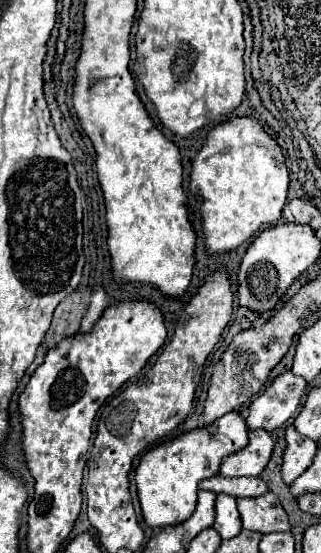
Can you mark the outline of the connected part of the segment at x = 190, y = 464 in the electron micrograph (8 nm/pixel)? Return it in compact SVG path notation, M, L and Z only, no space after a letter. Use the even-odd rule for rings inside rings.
M239 411L225 413L213 425L191 429L175 439L149 449L135 469L137 495L141 501L143 519L149 527L167 527L187 521L197 505L199 481L219 473L221 459L247 445L247 423Z

